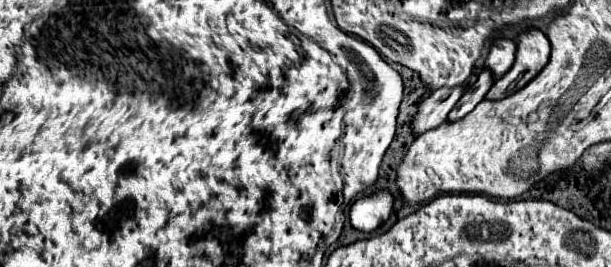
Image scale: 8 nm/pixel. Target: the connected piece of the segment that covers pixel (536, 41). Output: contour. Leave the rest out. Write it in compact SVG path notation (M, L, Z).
M527 29L517 35L517 53L513 67L495 81L495 89L487 93L487 99L503 99L531 81L539 69L543 69L549 57L549 39L541 29Z

